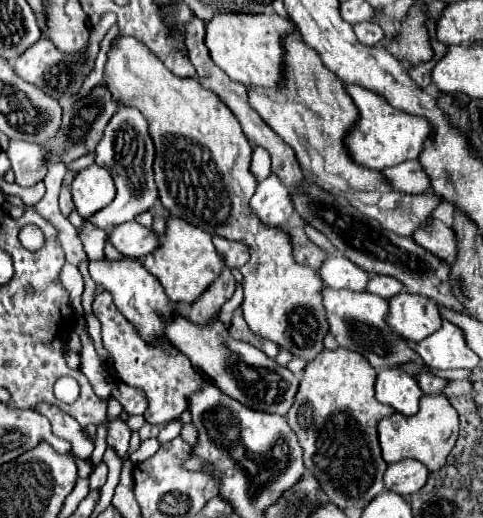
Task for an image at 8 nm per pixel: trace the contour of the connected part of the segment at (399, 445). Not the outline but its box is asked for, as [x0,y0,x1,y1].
[377,395,459,473]

